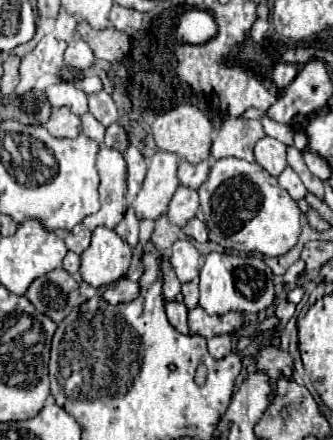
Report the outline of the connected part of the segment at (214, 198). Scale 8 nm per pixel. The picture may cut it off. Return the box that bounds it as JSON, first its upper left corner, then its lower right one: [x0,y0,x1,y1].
[198,158,302,256]

